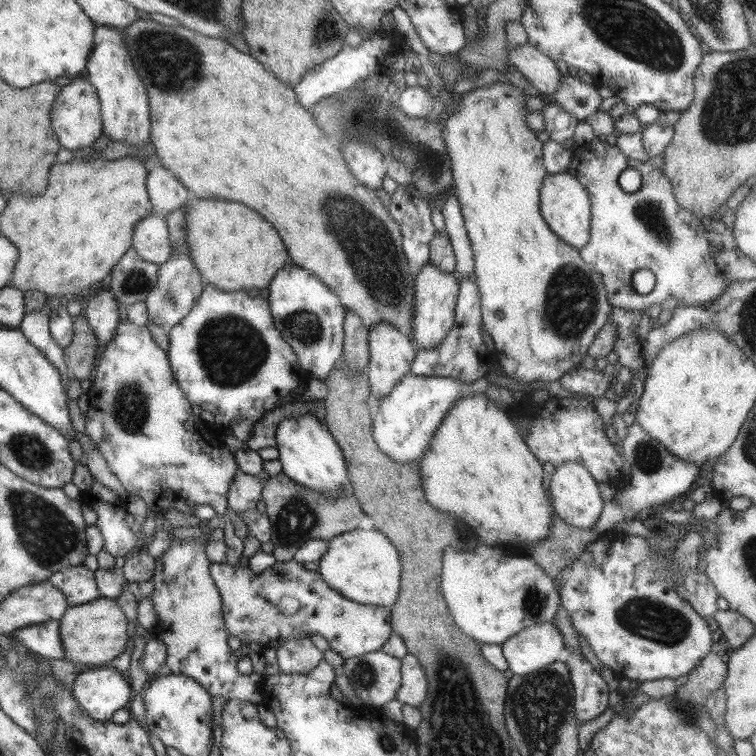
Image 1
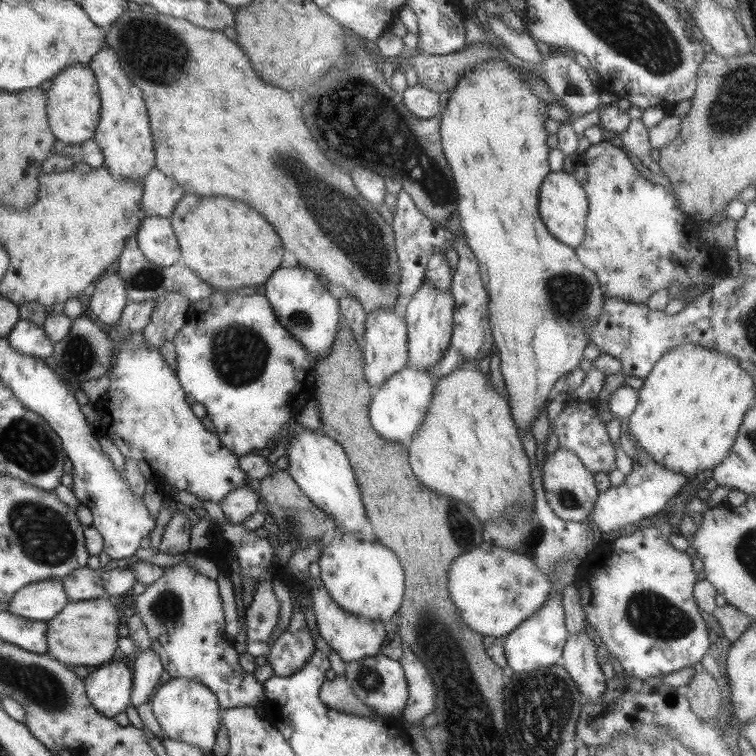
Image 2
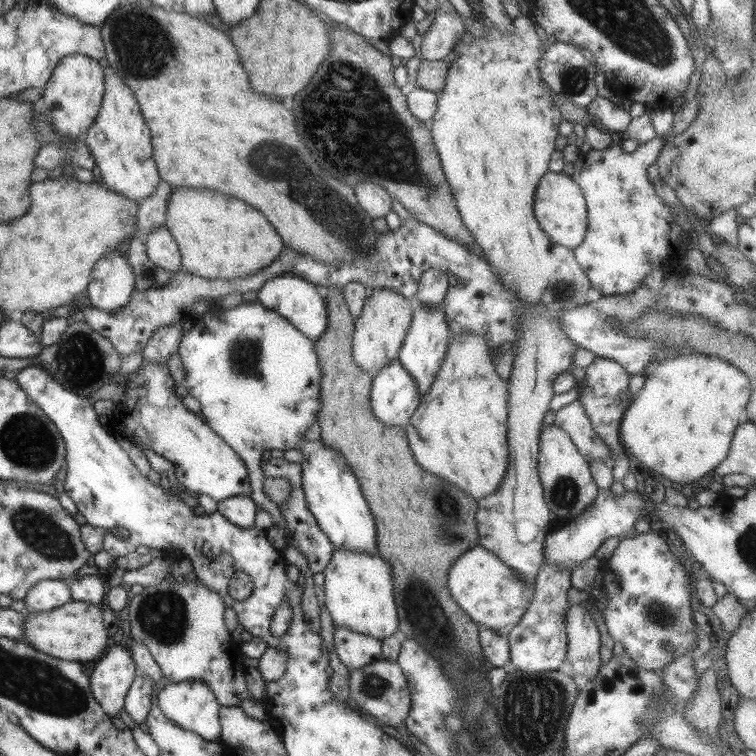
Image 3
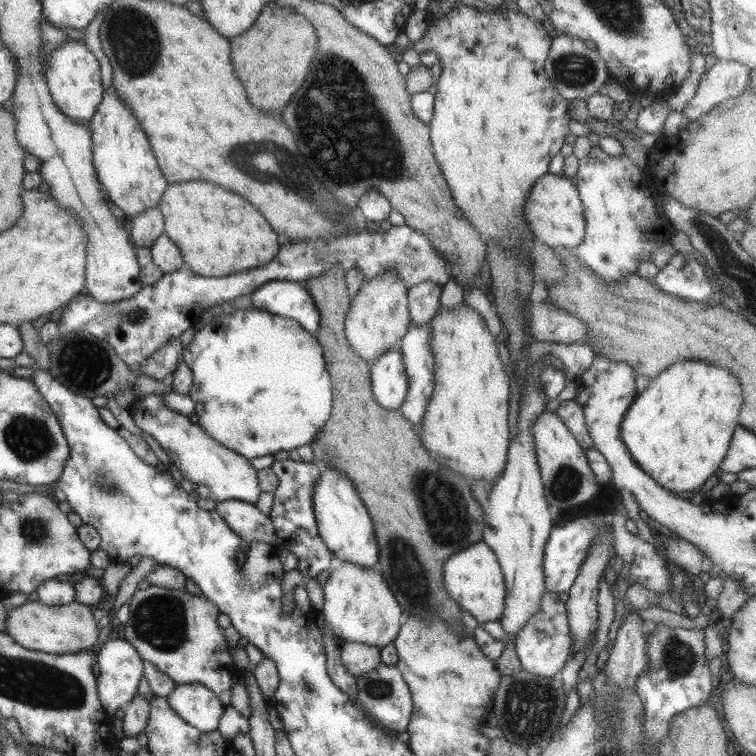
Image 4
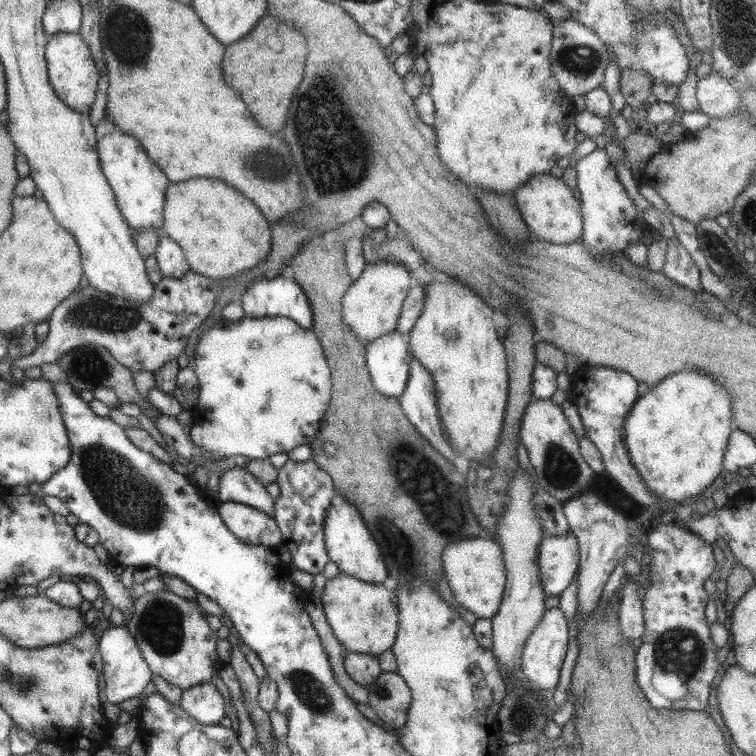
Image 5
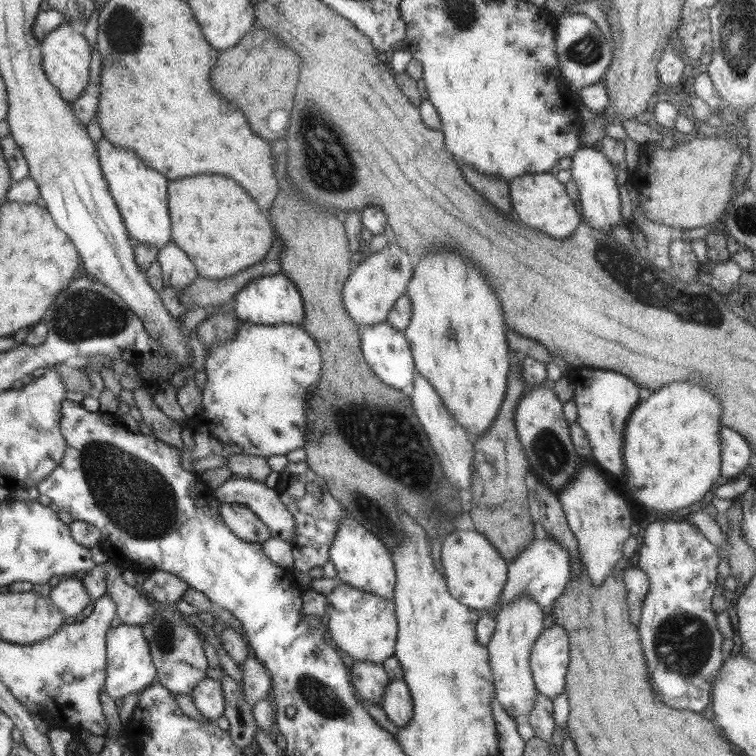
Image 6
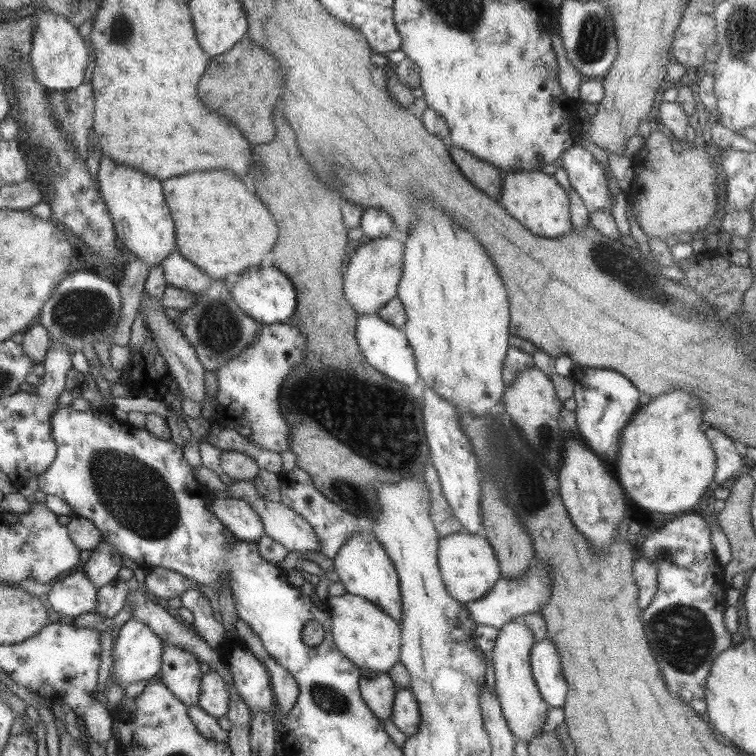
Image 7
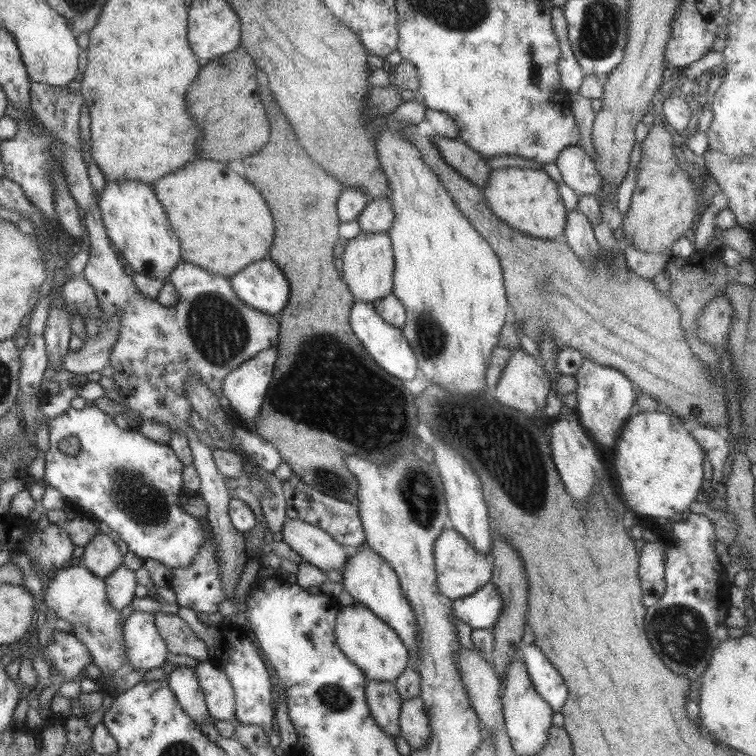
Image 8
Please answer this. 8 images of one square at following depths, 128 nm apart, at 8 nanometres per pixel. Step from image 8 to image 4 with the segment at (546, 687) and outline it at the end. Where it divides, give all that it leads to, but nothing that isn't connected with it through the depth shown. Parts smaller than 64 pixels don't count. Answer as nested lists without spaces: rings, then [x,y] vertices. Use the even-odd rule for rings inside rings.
[[[543,592],[539,611],[529,618],[514,639],[515,654],[521,669],[541,678],[557,678],[564,662],[572,655],[572,640],[567,627],[566,609],[564,604],[557,600],[557,595],[557,593]]]

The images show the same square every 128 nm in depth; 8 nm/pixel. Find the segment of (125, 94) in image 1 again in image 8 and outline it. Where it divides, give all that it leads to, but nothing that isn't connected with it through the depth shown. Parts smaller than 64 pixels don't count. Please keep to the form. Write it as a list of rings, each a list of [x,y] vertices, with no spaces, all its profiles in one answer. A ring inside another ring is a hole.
[[[107,180],[97,199],[107,238],[131,272],[164,282],[169,280],[171,270],[180,261],[179,241],[152,191],[152,185],[140,180]]]

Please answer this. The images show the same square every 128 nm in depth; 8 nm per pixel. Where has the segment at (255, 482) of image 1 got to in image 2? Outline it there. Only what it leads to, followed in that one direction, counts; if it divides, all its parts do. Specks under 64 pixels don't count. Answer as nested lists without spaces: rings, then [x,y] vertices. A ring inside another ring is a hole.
[[[244,479],[244,483],[239,488],[228,492],[218,505],[226,520],[239,524],[255,512],[257,503],[256,494],[248,487],[248,481]]]

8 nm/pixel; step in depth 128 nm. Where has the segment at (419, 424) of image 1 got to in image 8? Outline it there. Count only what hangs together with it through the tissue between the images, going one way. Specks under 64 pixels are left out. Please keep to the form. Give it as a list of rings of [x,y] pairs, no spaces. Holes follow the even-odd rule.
[[[354,300],[349,311],[348,321],[354,336],[363,345],[369,356],[375,360],[377,366],[381,366],[389,376],[395,376],[395,378],[402,381],[414,378],[418,369],[411,347],[405,341],[400,329],[389,326],[375,312],[373,305],[365,301]]]

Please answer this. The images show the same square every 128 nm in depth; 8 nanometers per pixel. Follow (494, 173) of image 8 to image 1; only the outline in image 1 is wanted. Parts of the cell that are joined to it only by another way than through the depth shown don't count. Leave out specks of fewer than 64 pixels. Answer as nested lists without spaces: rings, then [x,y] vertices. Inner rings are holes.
[[[546,173],[539,191],[539,211],[545,224],[565,244],[579,250],[585,246],[589,234],[590,203],[587,191],[569,173]]]

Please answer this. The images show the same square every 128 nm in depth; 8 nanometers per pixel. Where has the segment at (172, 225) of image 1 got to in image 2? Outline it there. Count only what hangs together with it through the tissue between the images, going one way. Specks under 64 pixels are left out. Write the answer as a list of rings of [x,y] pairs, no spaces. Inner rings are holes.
[[[168,292],[155,299],[158,302],[149,322],[142,329],[142,335],[149,347],[159,350],[163,343],[173,343],[175,334],[186,323],[190,306],[178,292]]]

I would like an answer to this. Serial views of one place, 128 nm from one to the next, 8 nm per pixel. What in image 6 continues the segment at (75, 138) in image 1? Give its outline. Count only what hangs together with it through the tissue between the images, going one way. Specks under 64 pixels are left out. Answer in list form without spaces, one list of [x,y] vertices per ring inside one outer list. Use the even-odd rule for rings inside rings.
[[[67,23],[58,24],[40,41],[43,73],[47,81],[57,90],[62,100],[68,104],[77,100],[89,82],[90,47],[80,32]]]

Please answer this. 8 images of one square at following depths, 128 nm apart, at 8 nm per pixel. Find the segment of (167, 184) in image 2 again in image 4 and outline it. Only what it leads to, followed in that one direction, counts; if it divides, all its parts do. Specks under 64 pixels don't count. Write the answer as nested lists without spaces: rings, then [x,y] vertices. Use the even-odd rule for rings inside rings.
[[[153,207],[126,220],[130,242],[134,246],[150,248],[154,240],[164,233],[164,220],[158,207]]]

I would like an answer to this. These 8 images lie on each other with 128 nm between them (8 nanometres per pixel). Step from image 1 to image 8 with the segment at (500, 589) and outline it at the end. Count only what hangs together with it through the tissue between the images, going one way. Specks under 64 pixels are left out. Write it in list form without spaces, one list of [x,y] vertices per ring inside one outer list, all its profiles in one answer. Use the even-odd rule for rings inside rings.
[[[445,527],[433,542],[433,567],[437,591],[451,601],[477,592],[481,586],[490,582],[492,569],[489,559],[473,551],[456,530]]]

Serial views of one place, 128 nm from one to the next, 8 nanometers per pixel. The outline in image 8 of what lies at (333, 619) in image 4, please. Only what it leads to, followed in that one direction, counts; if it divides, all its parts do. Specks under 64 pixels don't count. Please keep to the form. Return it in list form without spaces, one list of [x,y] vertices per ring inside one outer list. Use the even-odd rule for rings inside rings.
[[[362,605],[338,606],[335,615],[334,635],[339,650],[363,674],[367,681],[394,683],[409,663],[407,649],[399,637]]]

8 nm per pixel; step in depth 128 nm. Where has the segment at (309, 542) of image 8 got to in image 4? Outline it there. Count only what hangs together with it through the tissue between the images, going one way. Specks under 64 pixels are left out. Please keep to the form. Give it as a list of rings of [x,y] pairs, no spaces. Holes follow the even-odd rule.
[[[163,393],[150,394],[145,398],[134,398],[129,403],[127,412],[134,424],[159,443],[170,458],[171,464],[174,464],[187,480],[195,484],[194,488],[198,484],[207,486],[211,498],[217,502],[239,500],[255,505],[257,496],[262,490],[259,488],[256,471],[251,467],[251,463],[209,438],[195,422],[189,422],[187,416],[165,407],[161,401],[162,395]]]

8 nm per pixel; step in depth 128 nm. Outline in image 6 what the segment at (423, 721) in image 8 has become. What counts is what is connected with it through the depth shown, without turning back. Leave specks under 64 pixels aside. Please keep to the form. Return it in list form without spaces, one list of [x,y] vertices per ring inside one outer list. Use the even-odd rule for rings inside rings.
[[[390,681],[379,707],[398,729],[404,727],[412,717],[412,698],[407,686],[402,681]]]

